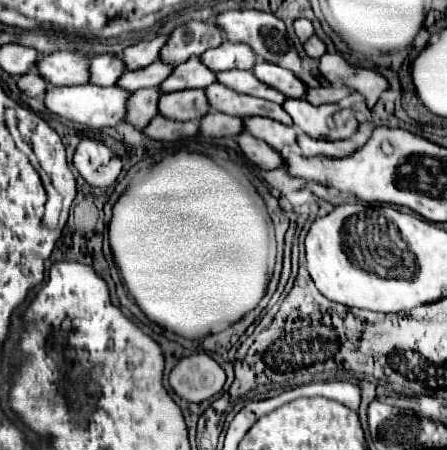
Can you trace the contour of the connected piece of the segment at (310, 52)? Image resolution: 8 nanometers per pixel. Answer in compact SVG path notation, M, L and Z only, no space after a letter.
M311 36L305 44L303 44L303 50L307 56L311 58L321 58L325 54L325 44L317 38L317 36Z

